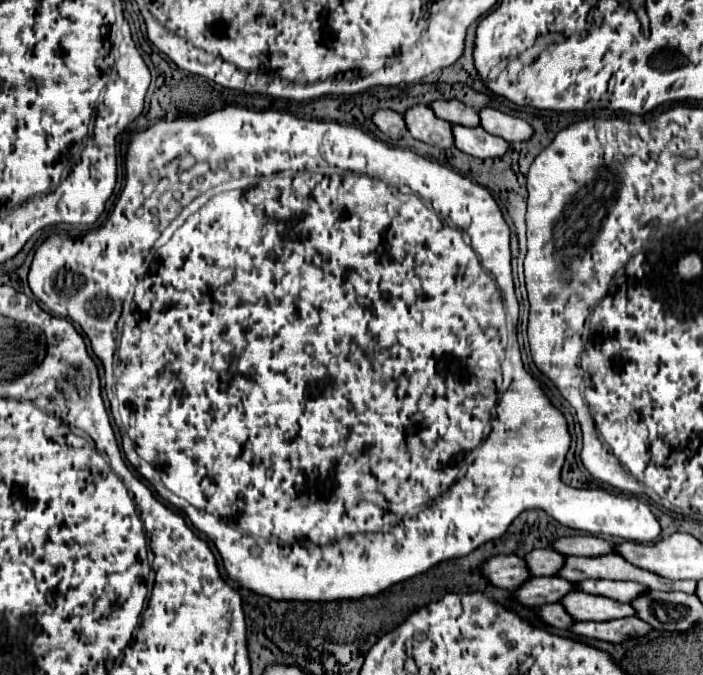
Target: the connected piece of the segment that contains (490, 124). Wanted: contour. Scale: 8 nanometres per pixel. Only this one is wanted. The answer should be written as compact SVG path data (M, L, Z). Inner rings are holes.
M481 108L479 120L489 134L499 136L507 142L523 142L533 136L533 128L525 120L511 114L503 114L495 108Z

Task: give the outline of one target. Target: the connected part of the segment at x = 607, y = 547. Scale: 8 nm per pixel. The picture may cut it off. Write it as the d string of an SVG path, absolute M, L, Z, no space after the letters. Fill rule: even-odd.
M571 536L571 538L559 538L551 542L551 548L559 554L573 554L573 556L601 556L611 554L613 542L597 538L597 536Z

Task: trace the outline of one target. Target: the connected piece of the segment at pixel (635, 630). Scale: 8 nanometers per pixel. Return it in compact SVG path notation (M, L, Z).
M637 616L617 618L617 620L607 620L607 622L573 622L569 628L569 632L577 636L597 638L605 642L621 642L629 636L645 636L649 630L651 630L649 624L645 624Z

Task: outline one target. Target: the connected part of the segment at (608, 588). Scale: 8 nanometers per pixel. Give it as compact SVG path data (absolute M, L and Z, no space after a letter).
M581 580L575 584L575 588L579 592L607 596L607 598L617 600L617 602L631 602L643 590L647 590L647 588L641 588L641 584L629 584L629 582L621 584L621 582L613 582L613 580Z

